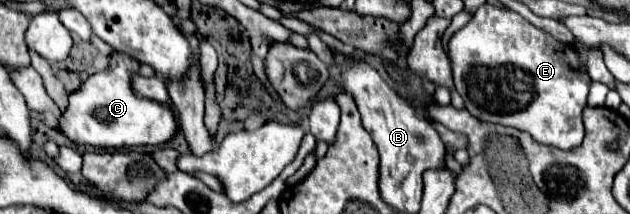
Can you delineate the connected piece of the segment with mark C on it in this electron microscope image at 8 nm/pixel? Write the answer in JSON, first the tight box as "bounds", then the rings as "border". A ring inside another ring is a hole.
{"bounds":[57,52,175,148],"border":[[[115,52],[105,72],[87,78],[75,92],[69,94],[69,104],[61,112],[57,130],[65,134],[73,144],[115,144],[95,148],[131,148],[131,146],[157,146],[167,142],[175,134],[175,116],[167,104],[139,98],[131,90],[129,74],[137,72],[139,64],[129,56]]]}

